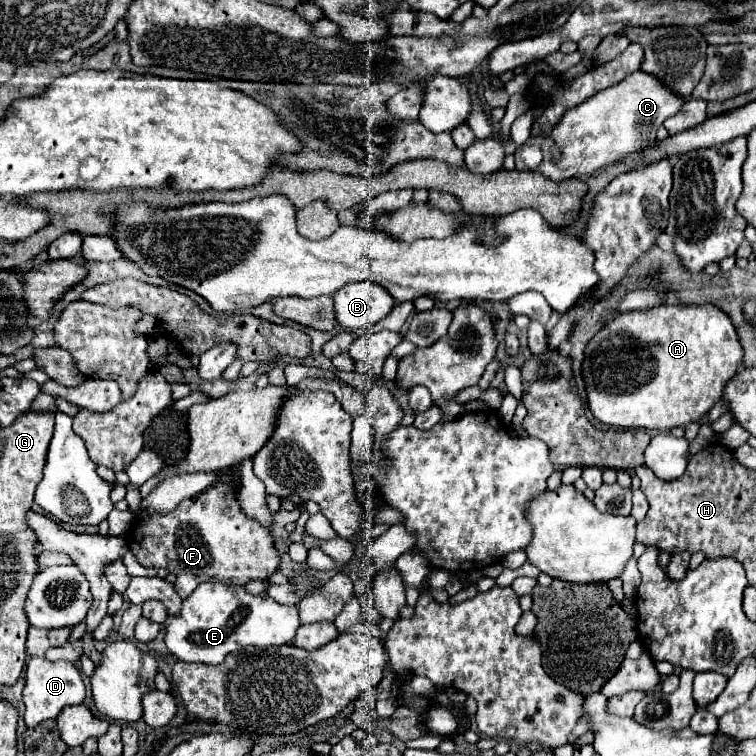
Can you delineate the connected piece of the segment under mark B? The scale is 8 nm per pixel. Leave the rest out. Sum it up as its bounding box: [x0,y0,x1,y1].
[334,281,396,329]

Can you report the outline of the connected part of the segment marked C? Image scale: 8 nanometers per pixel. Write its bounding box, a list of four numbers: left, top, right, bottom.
[536,71,684,181]

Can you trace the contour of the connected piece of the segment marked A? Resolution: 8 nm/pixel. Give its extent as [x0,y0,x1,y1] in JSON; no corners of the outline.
[582,303,744,431]

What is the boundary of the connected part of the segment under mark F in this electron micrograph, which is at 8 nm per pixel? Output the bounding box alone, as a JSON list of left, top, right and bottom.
[128,481,280,599]

